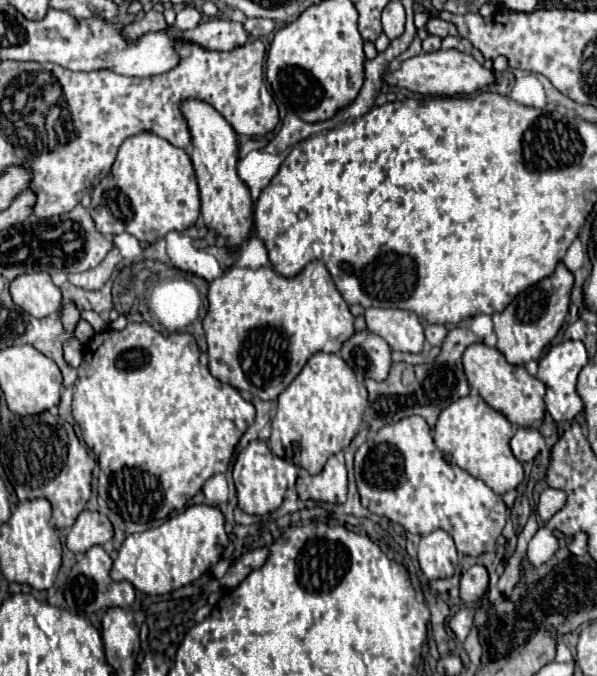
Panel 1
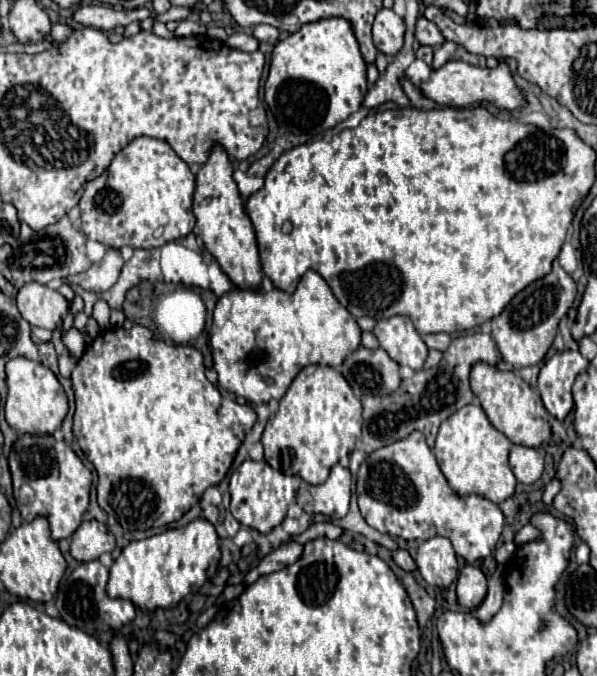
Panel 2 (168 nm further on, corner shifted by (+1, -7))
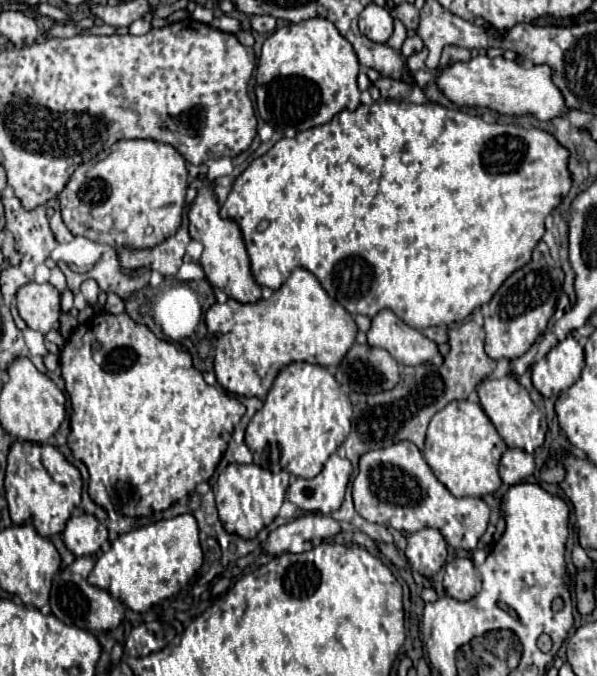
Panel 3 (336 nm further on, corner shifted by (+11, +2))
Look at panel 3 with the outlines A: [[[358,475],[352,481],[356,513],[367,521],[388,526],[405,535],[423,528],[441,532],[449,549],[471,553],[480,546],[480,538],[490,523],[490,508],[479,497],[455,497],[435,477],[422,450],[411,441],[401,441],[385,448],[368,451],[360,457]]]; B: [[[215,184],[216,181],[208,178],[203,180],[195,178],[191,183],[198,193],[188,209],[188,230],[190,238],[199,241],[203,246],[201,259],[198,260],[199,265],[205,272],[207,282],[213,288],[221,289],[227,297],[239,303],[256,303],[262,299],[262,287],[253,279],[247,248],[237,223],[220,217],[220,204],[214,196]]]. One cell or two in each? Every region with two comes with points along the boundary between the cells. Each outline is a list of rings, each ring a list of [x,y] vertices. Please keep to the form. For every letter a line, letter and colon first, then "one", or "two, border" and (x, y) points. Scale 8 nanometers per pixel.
A: one
B: one

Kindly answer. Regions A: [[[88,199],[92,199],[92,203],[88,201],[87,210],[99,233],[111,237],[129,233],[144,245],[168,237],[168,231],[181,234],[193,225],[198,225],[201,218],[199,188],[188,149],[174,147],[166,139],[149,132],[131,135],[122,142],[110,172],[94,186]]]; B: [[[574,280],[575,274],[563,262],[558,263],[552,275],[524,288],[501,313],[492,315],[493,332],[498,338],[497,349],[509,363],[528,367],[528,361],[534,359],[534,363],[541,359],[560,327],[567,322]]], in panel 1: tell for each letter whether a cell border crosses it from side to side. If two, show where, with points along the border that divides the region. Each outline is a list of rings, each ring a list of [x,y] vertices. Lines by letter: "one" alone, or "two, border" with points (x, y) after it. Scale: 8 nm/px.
A: one
B: one

